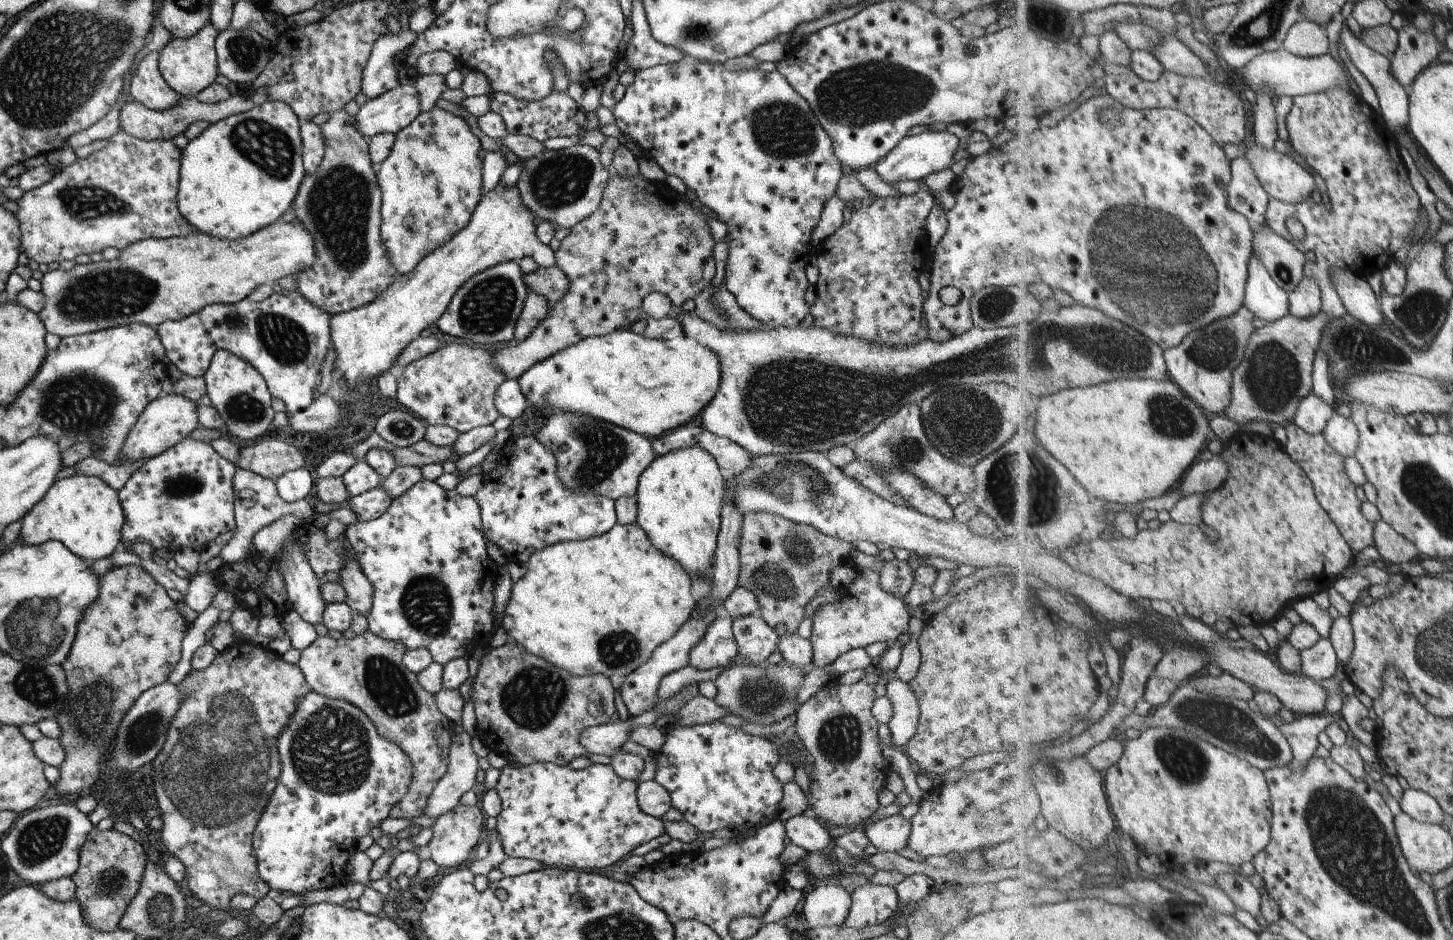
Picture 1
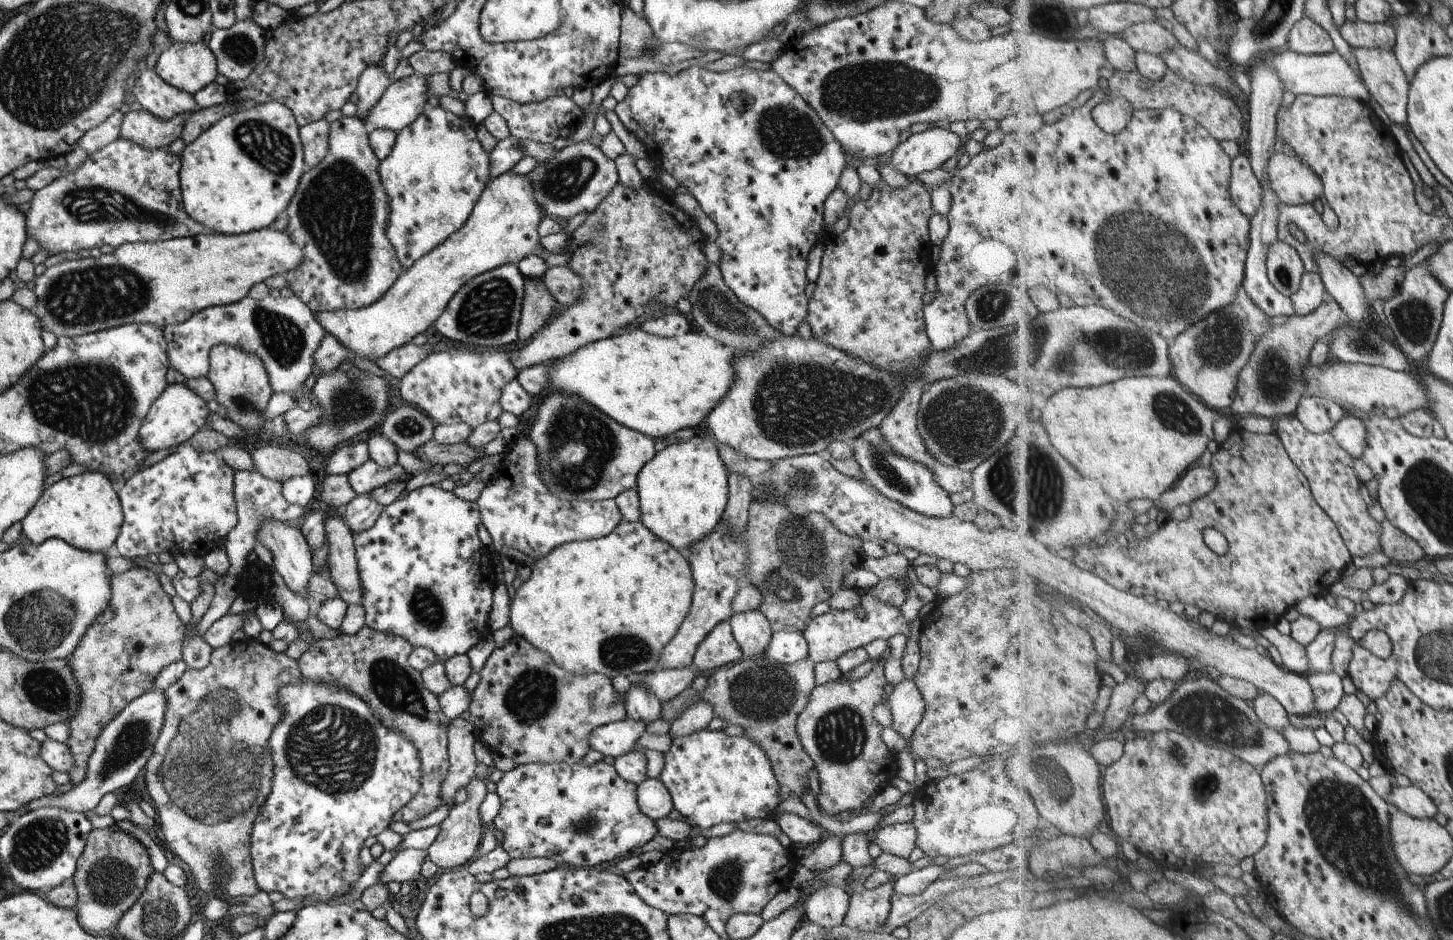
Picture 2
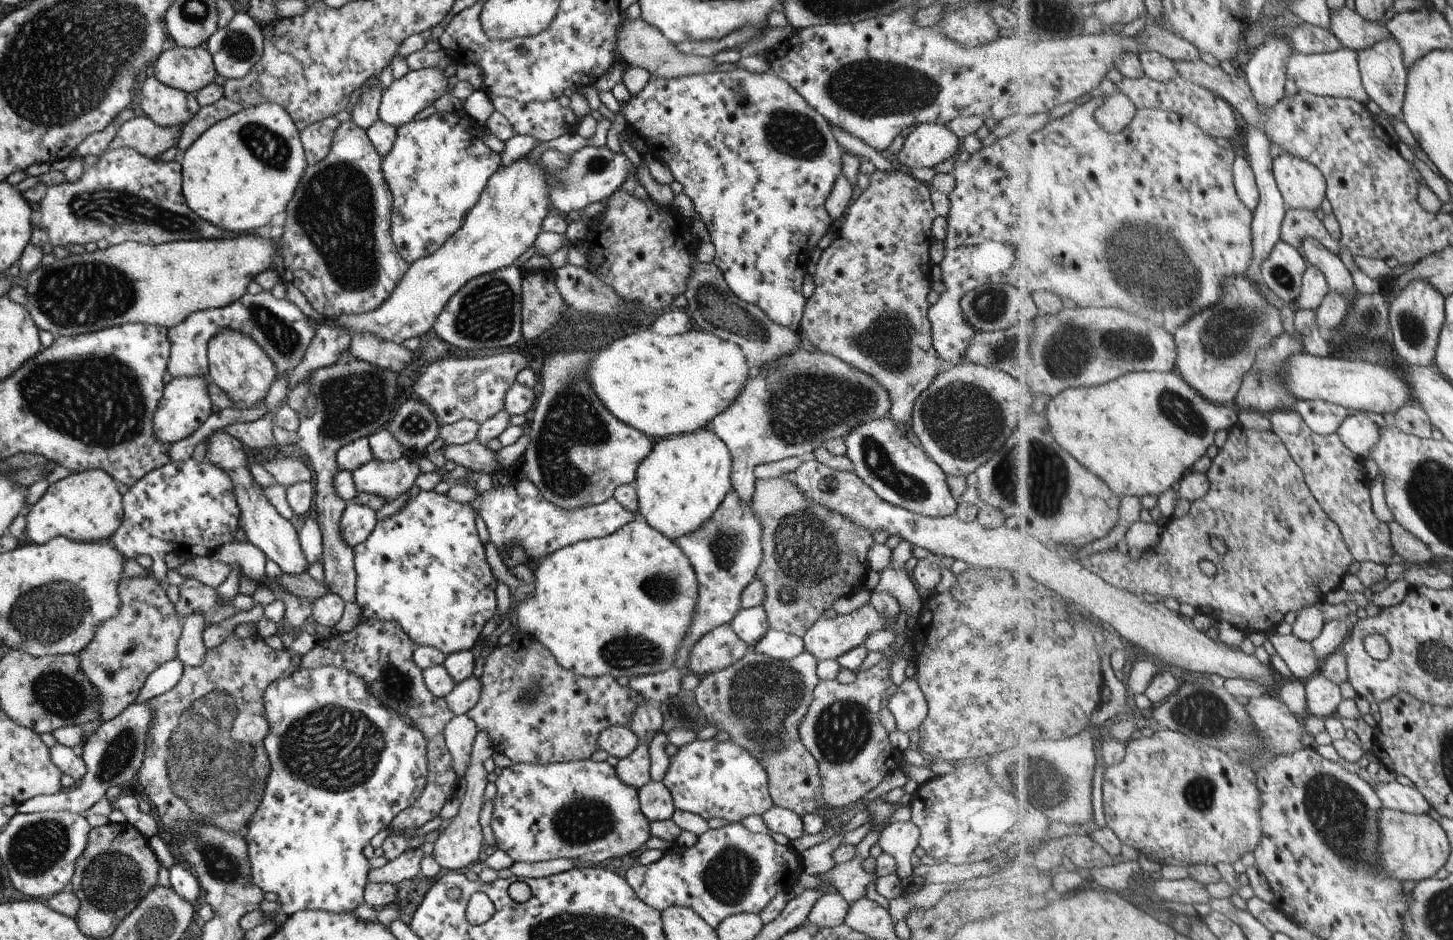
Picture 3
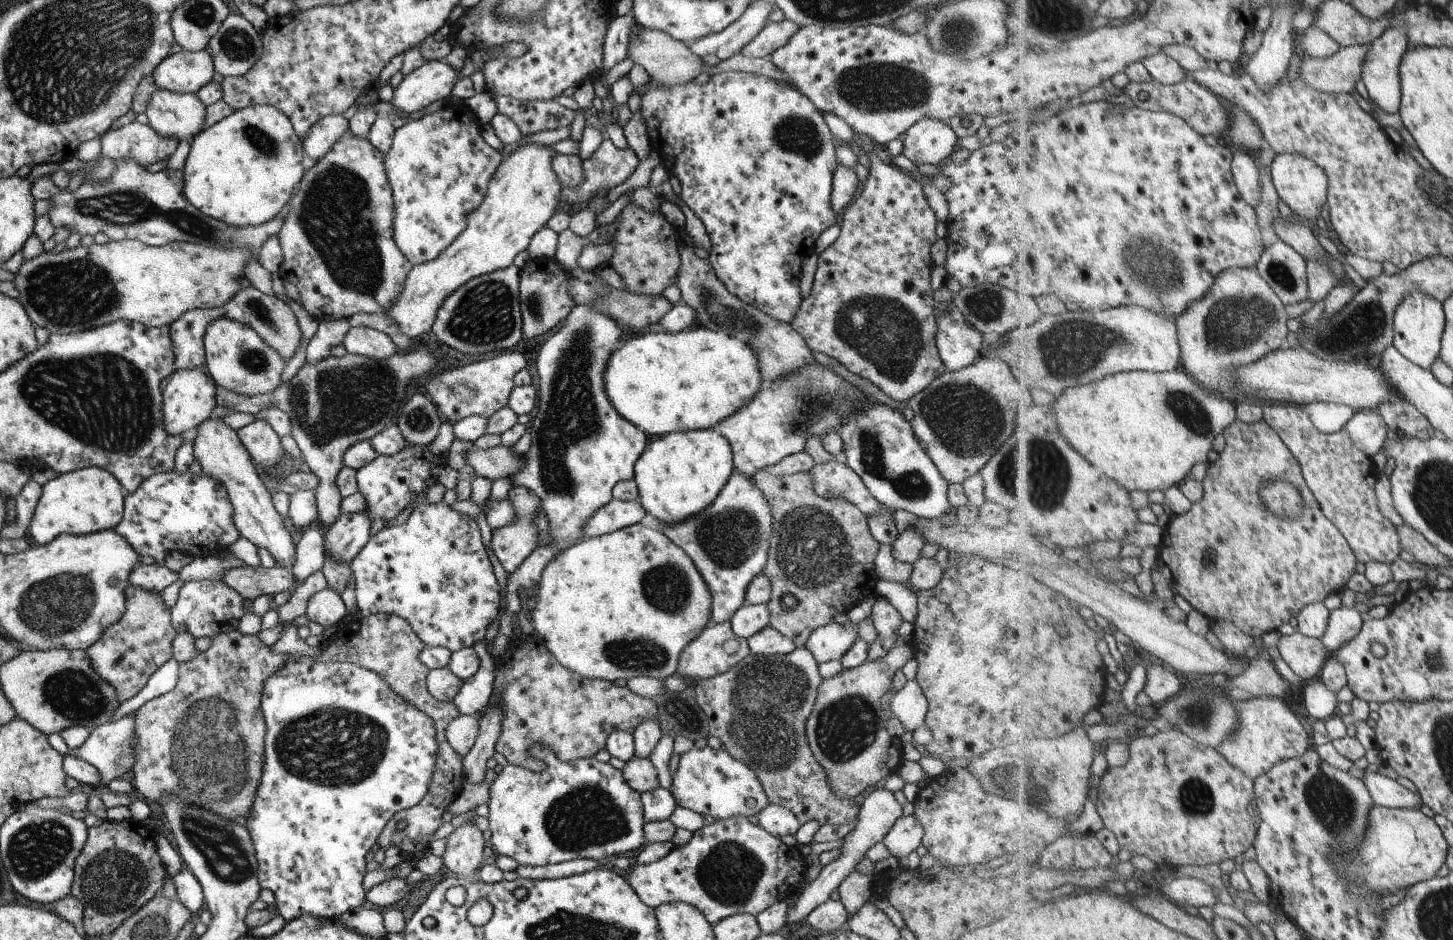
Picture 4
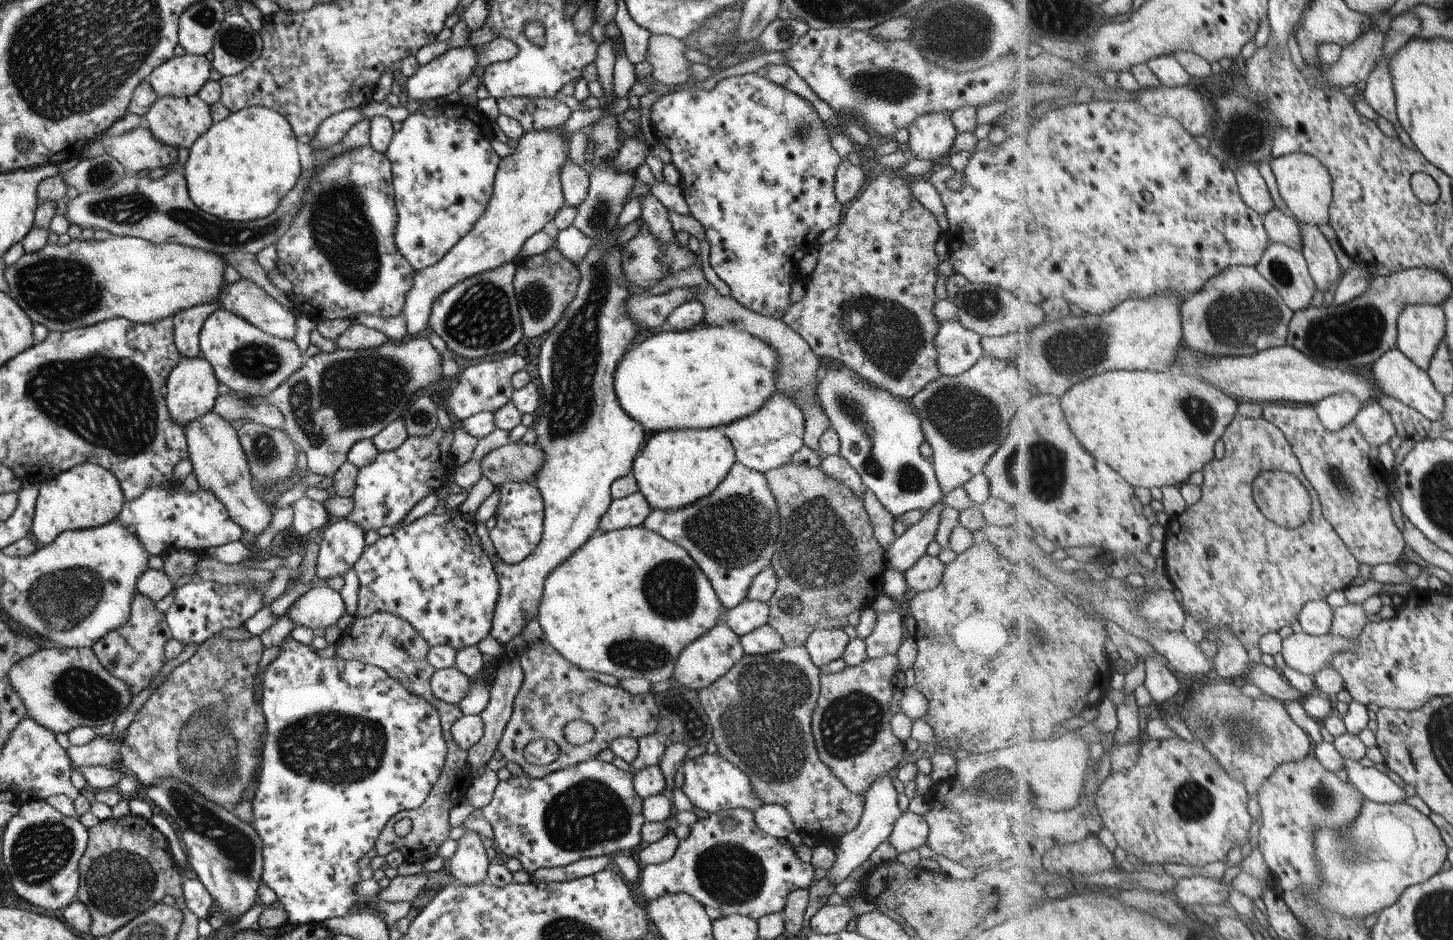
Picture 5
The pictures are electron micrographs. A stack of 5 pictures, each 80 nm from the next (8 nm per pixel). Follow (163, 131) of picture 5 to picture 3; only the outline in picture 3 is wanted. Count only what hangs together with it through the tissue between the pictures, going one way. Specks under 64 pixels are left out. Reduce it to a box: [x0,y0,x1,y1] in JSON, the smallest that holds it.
[139,76,199,127]

